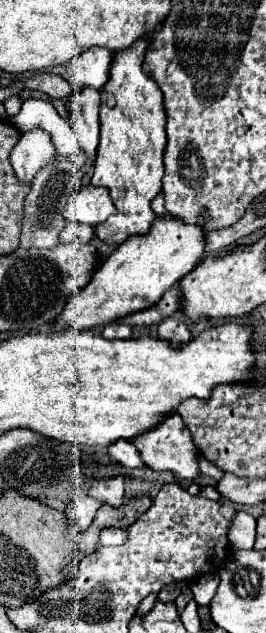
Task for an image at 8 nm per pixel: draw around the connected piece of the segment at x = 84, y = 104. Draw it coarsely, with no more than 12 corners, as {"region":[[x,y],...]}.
{"region":[[89,86],[69,98],[69,121],[82,150],[99,144],[101,92]]}

